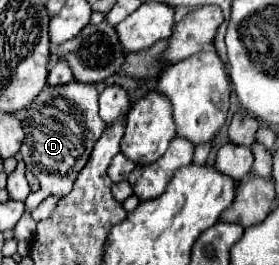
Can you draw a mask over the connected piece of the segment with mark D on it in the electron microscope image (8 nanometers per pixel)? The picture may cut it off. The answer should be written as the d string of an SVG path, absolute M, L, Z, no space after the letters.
M75 80L65 86L47 86L27 108L27 118L23 120L25 140L21 144L21 154L27 170L33 172L39 180L39 190L33 196L37 198L37 202L49 196L67 196L67 192L71 192L73 188L77 174L87 164L95 140L99 140L107 126L99 118L97 96L99 92L95 84L81 84Z

